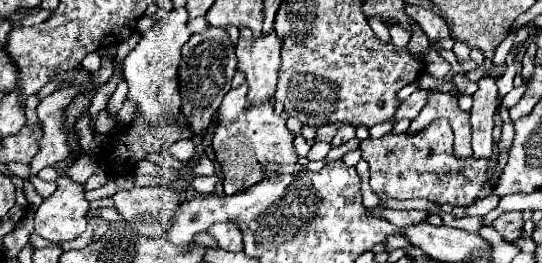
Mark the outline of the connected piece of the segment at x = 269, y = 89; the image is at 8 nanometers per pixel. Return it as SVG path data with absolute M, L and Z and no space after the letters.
M241 30L237 54L237 70L245 74L249 84L247 102L251 106L269 102L275 94L277 72L279 72L279 50L281 40L271 32L265 38L253 38L249 30Z

